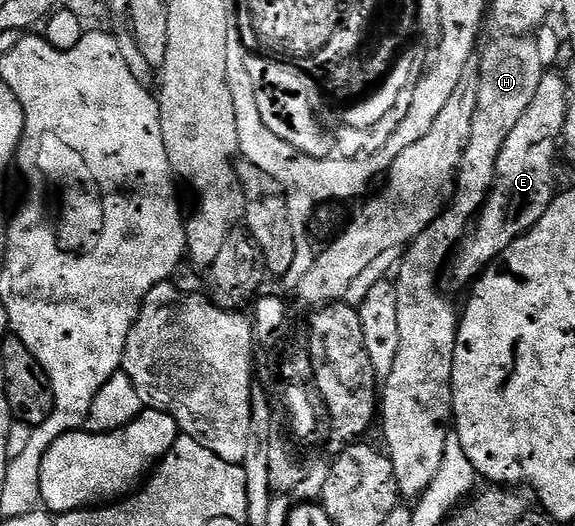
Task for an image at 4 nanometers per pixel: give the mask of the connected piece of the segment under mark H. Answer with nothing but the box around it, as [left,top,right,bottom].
[381,35,545,499]

